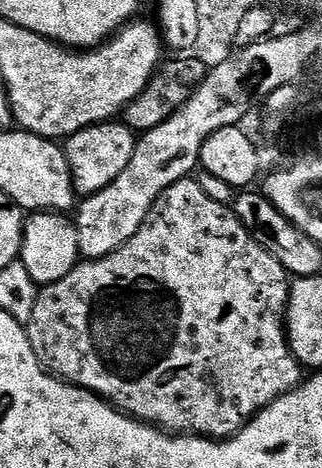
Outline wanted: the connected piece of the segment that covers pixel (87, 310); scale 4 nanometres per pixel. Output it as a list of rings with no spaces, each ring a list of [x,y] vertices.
[[[196,178],[180,179],[157,198],[144,225],[119,249],[102,259],[87,259],[54,283],[46,283],[37,292],[35,313],[31,313],[27,330],[37,360],[46,371],[66,383],[73,383],[113,404],[142,423],[179,435],[204,435],[206,439],[229,439],[238,435],[267,405],[292,391],[303,379],[303,368],[289,347],[287,312],[291,276],[285,266],[243,225],[232,206],[211,201]]]

